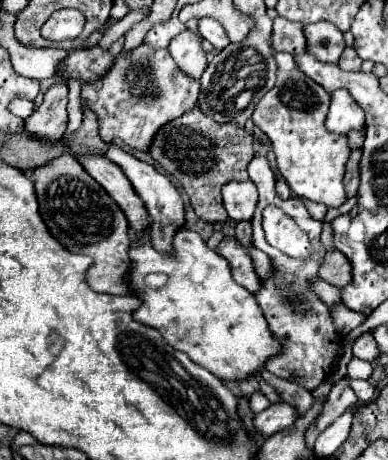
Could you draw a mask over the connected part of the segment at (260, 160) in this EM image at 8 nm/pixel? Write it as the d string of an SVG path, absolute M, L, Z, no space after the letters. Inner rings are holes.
M255 155L251 159L251 163L247 165L247 173L249 173L249 179L257 185L257 191L259 191L259 203L257 203L255 215L251 219L251 223L253 223L253 245L257 249L265 251L271 257L273 267L275 267L275 273L263 283L263 291L259 291L259 295L255 295L255 299L261 305L263 315L265 315L271 331L283 343L283 353L277 355L275 359L267 361L267 369L273 375L277 375L277 377L281 377L285 381L297 383L303 389L313 391L315 387L319 387L331 375L331 367L333 367L333 361L335 361L335 355L337 355L339 343L341 343L341 337L335 331L335 325L333 325L333 319L329 315L327 305L311 291L311 287L307 283L307 279L313 277L315 271L319 271L319 263L323 261L323 243L319 241L321 221L315 221L307 213L307 209L305 209L305 205L303 205L303 201L299 197L283 201L277 195L277 191L275 191L275 175L273 175L265 155ZM267 205L281 207L303 231L307 231L307 235L311 239L311 245L313 245L313 253L307 259L293 259L293 257L281 253L279 249L271 247L267 241L263 241L261 211Z

